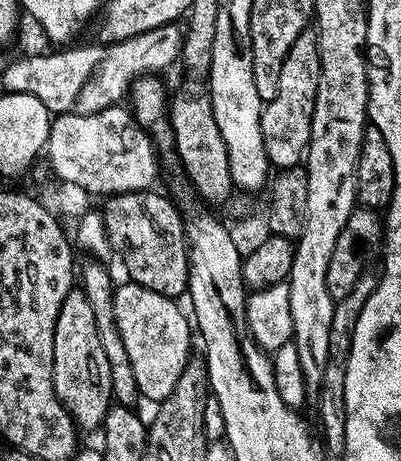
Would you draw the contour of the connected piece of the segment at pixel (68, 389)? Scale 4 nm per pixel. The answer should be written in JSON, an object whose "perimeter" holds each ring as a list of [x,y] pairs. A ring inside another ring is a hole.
{"perimeter":[[[80,287],[70,289],[68,295],[64,295],[64,303],[60,303],[52,347],[52,379],[60,403],[70,412],[79,430],[97,430],[112,404],[112,379],[92,303],[88,303],[88,295],[84,295]]]}

